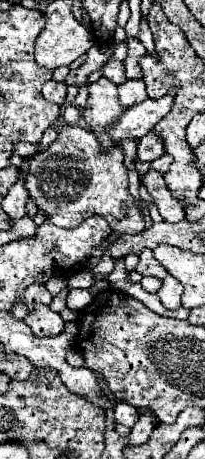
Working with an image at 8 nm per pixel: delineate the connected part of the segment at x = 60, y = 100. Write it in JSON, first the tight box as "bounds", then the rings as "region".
{"bounds":[42,80,66,106],"region":[[[50,80],[42,86],[42,96],[48,100],[48,102],[54,102],[58,106],[64,106],[66,104],[66,84],[64,82],[56,82],[56,80]]]}

